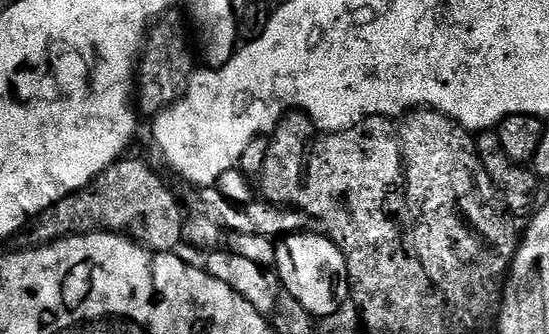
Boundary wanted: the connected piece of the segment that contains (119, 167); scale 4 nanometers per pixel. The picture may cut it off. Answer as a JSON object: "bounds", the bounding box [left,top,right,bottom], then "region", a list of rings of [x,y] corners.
{"bounds":[27,160,186,253],"region":[[[129,160],[116,161],[87,187],[76,189],[34,217],[27,229],[28,244],[33,247],[49,245],[61,237],[74,237],[77,233],[108,231],[120,233],[155,253],[174,252],[185,236],[186,210],[183,205],[181,210],[176,195],[161,182],[160,175],[151,166]]]}

